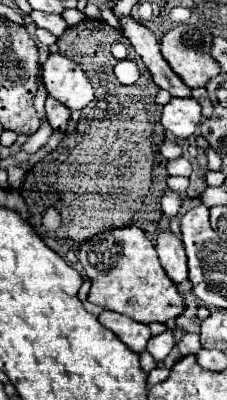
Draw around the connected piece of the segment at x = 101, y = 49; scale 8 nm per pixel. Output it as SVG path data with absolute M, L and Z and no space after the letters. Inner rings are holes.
M90 20L66 28L58 40L58 54L74 60L88 76L94 88L95 100L81 110L80 120L74 132L64 134L62 144L46 158L42 158L32 170L28 170L26 184L20 190L34 226L40 226L40 216L44 208L56 208L62 216L62 226L52 232L58 242L80 244L88 238L122 226L138 226L148 236L158 232L162 218L160 198L166 186L166 158L160 154L160 144L164 140L164 128L160 126L162 106L154 102L158 86L150 78L144 62L138 58L130 42L122 36L118 28L108 26L102 20ZM114 42L124 42L128 46L128 60L136 62L140 68L140 80L132 86L124 86L112 72L118 60L110 54ZM104 98L108 108L100 112L96 100Z

